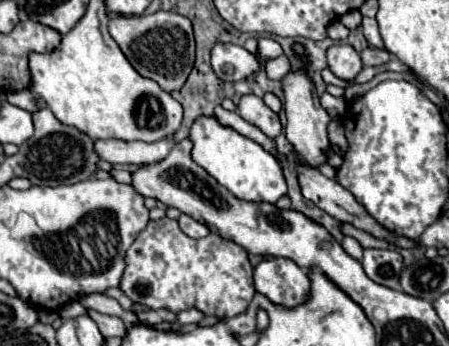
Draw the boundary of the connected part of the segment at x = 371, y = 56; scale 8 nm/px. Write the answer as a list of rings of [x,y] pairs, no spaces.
[[[367,47],[365,51],[361,51],[361,59],[365,67],[375,67],[375,65],[383,65],[389,61],[389,53],[385,49],[375,49],[375,47]]]

